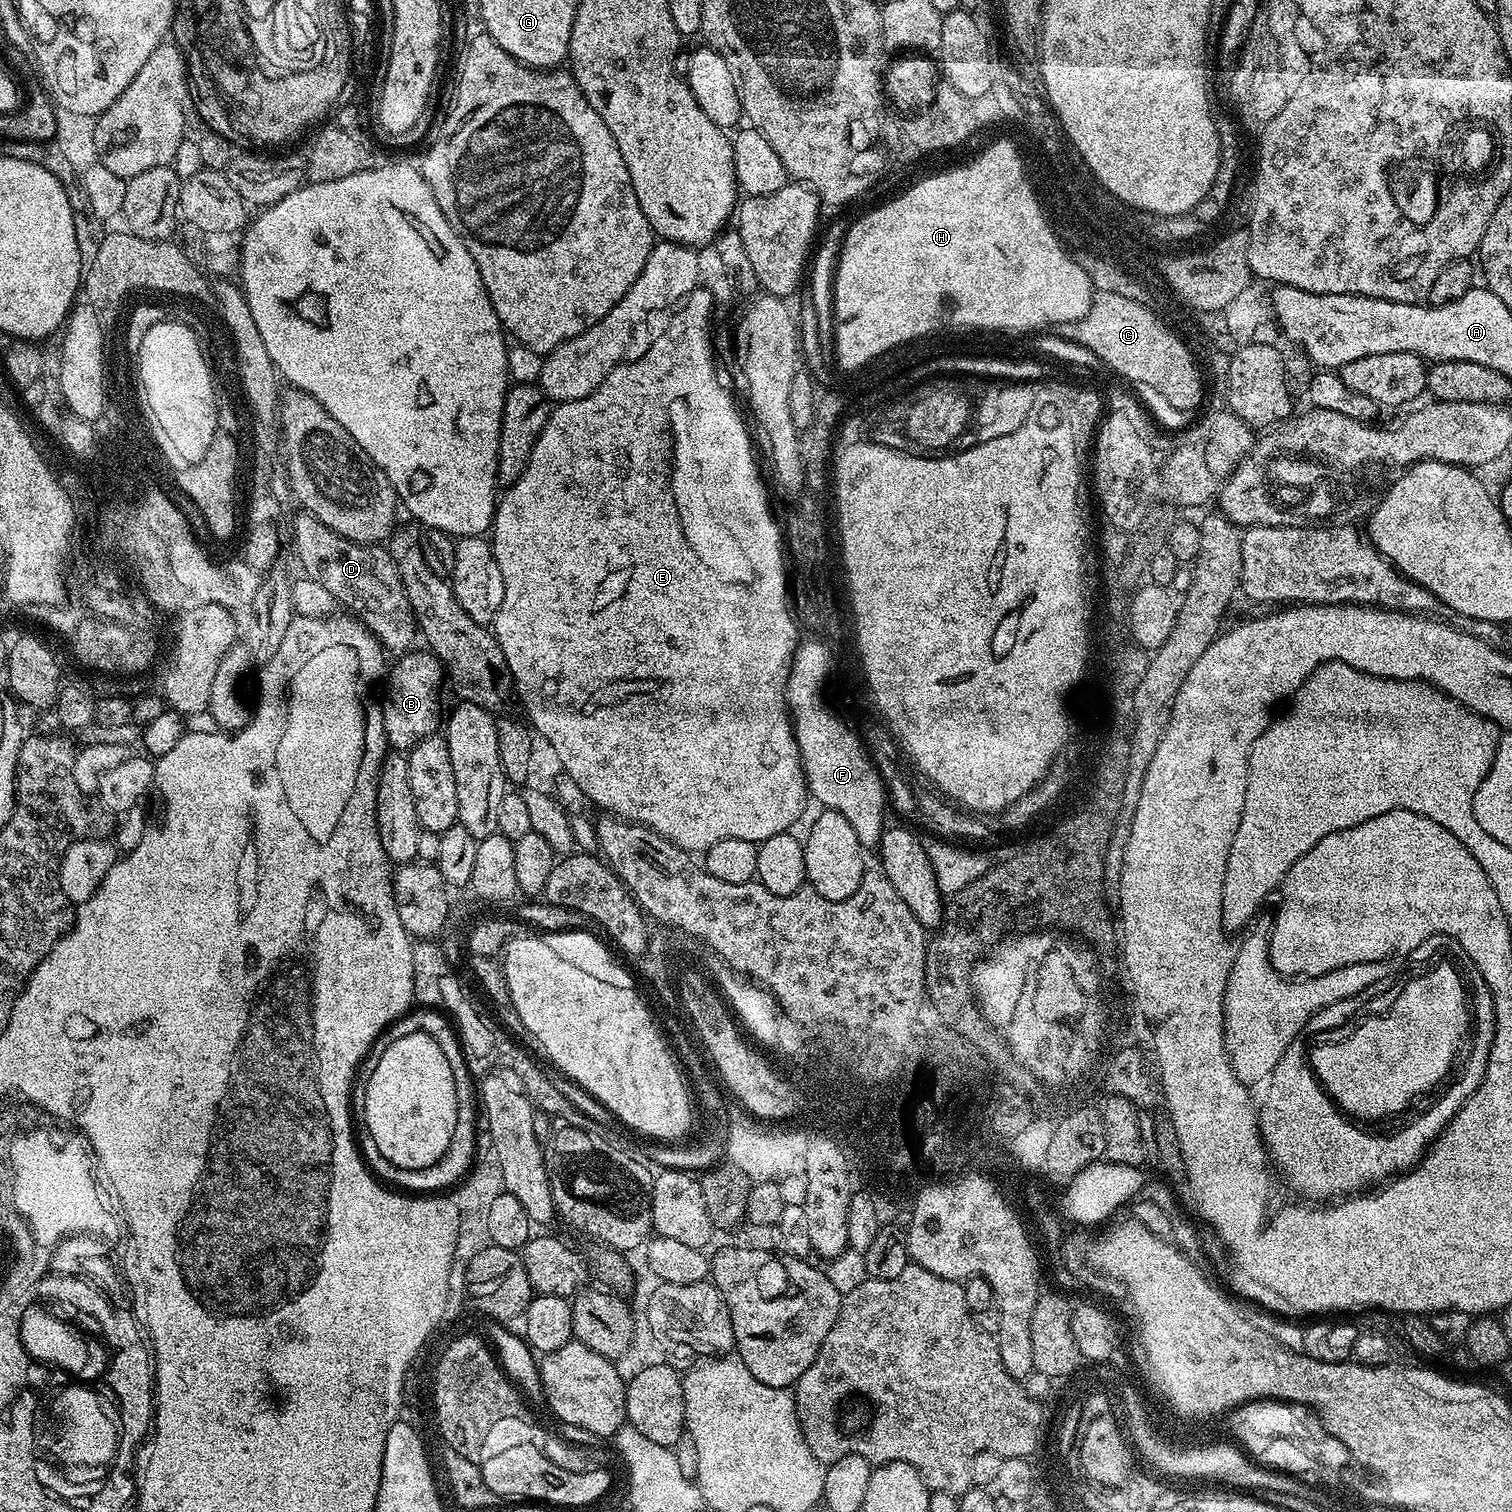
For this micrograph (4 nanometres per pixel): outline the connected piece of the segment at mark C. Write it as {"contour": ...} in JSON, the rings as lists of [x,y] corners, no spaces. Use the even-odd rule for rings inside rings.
{"contour":[[[1098,294],[1092,297],[1092,306],[1085,316],[1074,322],[1062,322],[1059,330],[1067,340],[1088,348],[1095,356],[1101,356],[1102,360],[1108,361],[1109,365],[1118,369],[1121,374],[1152,384],[1157,397],[1164,400],[1169,409],[1177,408],[1177,413],[1183,414],[1191,410],[1200,398],[1200,382],[1188,352],[1184,351],[1184,347],[1181,347],[1175,339],[1168,336],[1168,332],[1164,331],[1145,309],[1137,308],[1137,303],[1130,298],[1117,294]]]}

